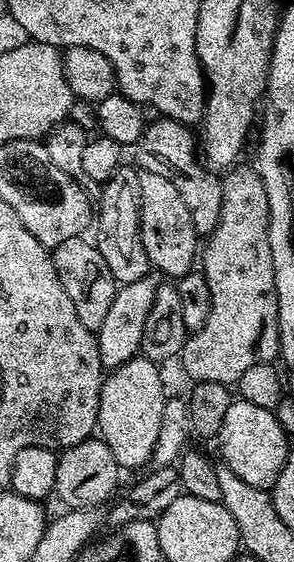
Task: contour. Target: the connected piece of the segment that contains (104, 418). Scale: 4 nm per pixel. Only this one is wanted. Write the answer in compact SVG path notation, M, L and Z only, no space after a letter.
M137 356L115 367L100 384L96 430L98 437L114 452L114 460L125 471L148 466L154 444L158 444L158 428L162 428L162 412L166 401L161 367L149 358Z

